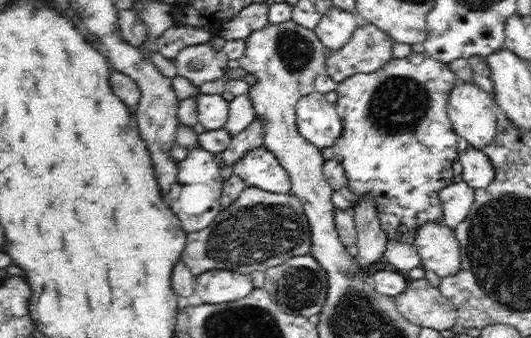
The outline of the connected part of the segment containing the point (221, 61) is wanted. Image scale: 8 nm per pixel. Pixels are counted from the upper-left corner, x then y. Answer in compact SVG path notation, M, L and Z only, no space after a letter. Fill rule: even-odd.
M207 43L186 46L177 54L173 61L177 68L177 75L187 78L195 86L222 78L228 68L228 58L225 55L225 51L216 50L211 45L207 45Z

